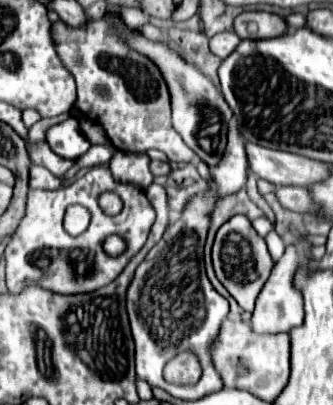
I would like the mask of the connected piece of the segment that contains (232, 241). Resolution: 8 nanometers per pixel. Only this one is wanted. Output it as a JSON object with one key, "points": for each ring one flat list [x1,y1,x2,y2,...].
{"points":[[234,216,218,230,214,248,212,248,212,262,214,262,214,270,216,270,216,276,222,282,222,286,232,294,232,298,246,312,252,312,256,296,260,294,264,282,268,280,274,262,268,254,264,238,252,228,252,224,246,216]]}

